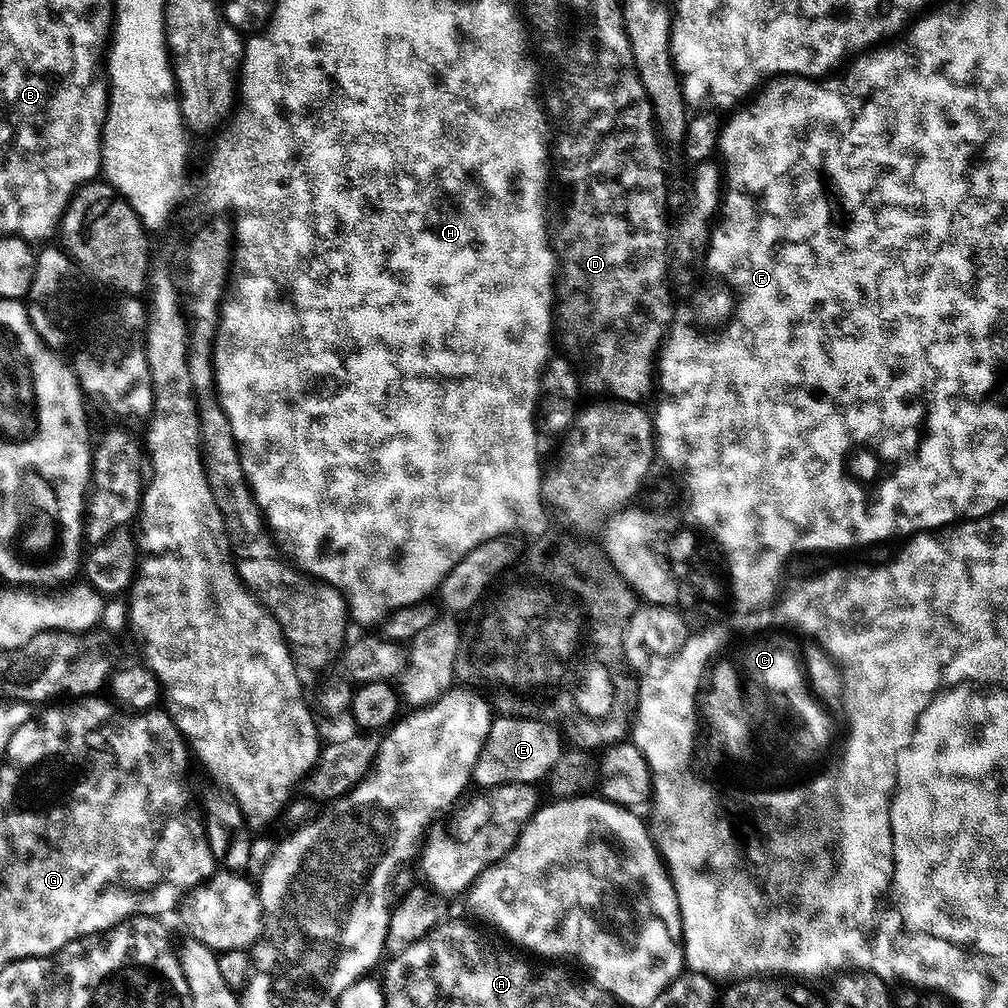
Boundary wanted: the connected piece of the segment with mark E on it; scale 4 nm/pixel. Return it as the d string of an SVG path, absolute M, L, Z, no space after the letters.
M497 715L486 734L478 762L474 762L472 784L483 790L500 784L535 785L536 780L543 781L561 754L560 740L562 744L561 733L546 721Z

